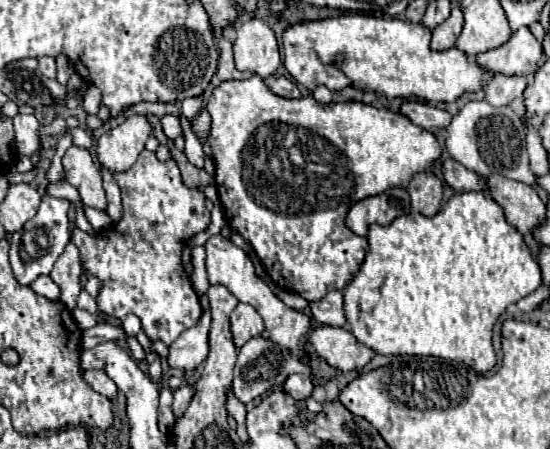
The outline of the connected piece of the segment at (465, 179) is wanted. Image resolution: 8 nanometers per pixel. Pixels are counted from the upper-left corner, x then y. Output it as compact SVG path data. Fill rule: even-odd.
M448 159L440 163L444 181L454 189L454 191L484 191L484 181L478 177L474 171L468 171L462 167L458 161Z

